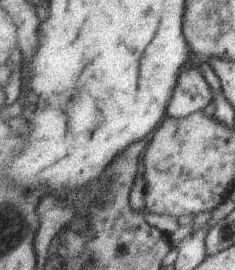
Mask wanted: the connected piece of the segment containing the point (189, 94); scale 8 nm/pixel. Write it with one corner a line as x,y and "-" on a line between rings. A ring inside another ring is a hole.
192,67
182,73
182,81
178,83
176,95
168,107
168,115
172,111
172,117
176,117
176,120
188,118
194,113
204,111
212,102
214,102
212,85
204,77
201,68

